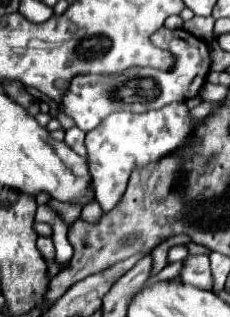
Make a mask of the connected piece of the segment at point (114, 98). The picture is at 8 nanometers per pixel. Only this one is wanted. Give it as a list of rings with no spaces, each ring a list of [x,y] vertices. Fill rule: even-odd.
[[[167,27],[155,31],[151,41],[155,43],[155,47],[165,49],[175,57],[175,65],[171,71],[165,73],[153,67],[139,67],[139,69],[133,67],[129,71],[123,71],[121,75],[87,75],[87,77],[75,77],[71,81],[71,87],[63,99],[63,111],[77,123],[79,129],[91,131],[113,111],[161,109],[173,101],[187,101],[201,93],[211,67],[209,45],[193,37],[185,29],[173,31]]]

